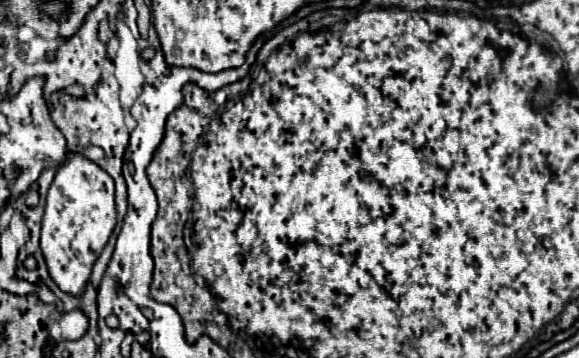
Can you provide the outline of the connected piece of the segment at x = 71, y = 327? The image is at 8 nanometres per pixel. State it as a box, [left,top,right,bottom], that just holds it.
[60,311,88,341]

